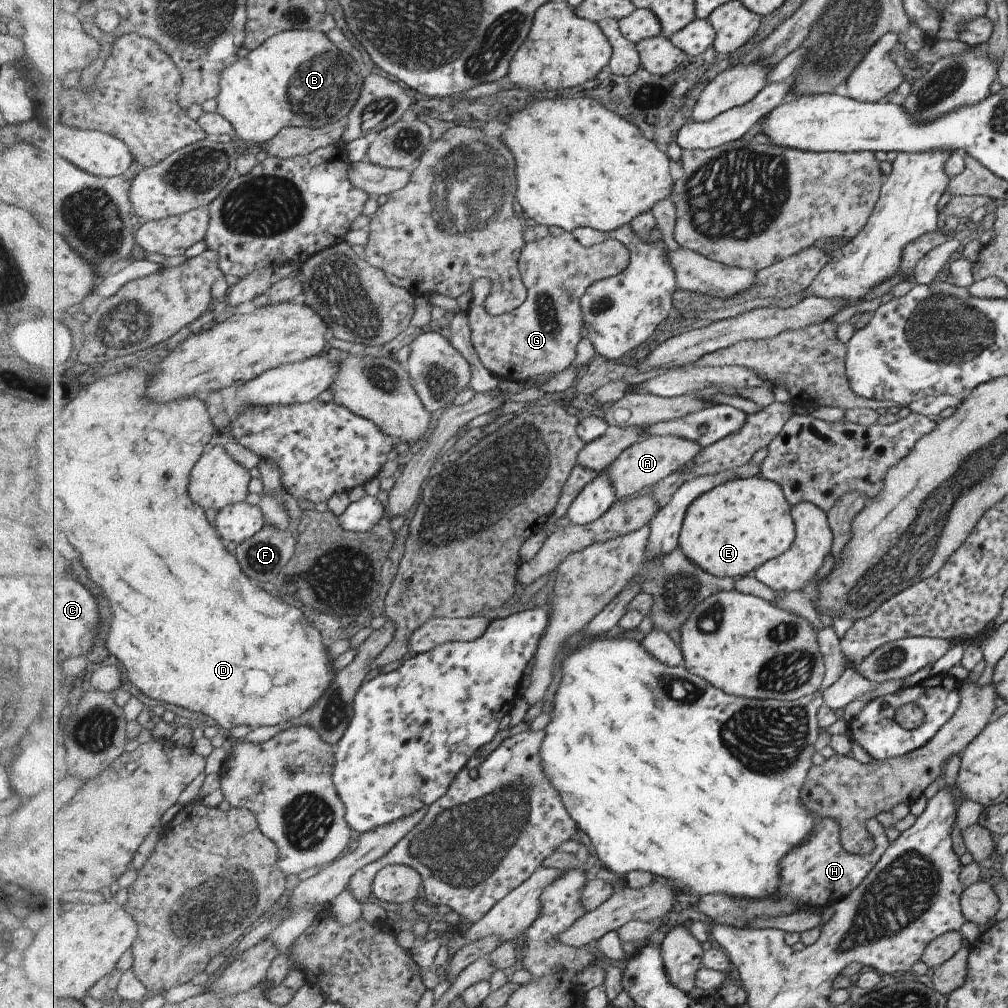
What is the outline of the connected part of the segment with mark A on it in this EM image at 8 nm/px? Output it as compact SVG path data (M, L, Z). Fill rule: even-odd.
M653 436L643 442L638 442L611 464L607 469L607 476L613 482L617 498L629 498L641 492L647 486L655 486L671 474L677 472L684 464L690 462L703 450L699 442L679 438L679 436Z

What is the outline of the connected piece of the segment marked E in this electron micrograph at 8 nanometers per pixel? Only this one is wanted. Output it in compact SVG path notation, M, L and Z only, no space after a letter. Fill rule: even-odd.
M755 476L725 482L691 503L680 545L685 556L711 576L738 579L785 554L796 537L792 504L783 487L778 482Z

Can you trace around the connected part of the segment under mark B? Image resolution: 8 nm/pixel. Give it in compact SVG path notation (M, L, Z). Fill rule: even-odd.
M295 29L271 36L263 46L252 50L239 62L231 64L221 74L222 89L217 100L217 112L233 124L240 140L263 144L275 138L285 127L321 128L348 118L362 94L365 82L359 62L335 46L320 30Z

